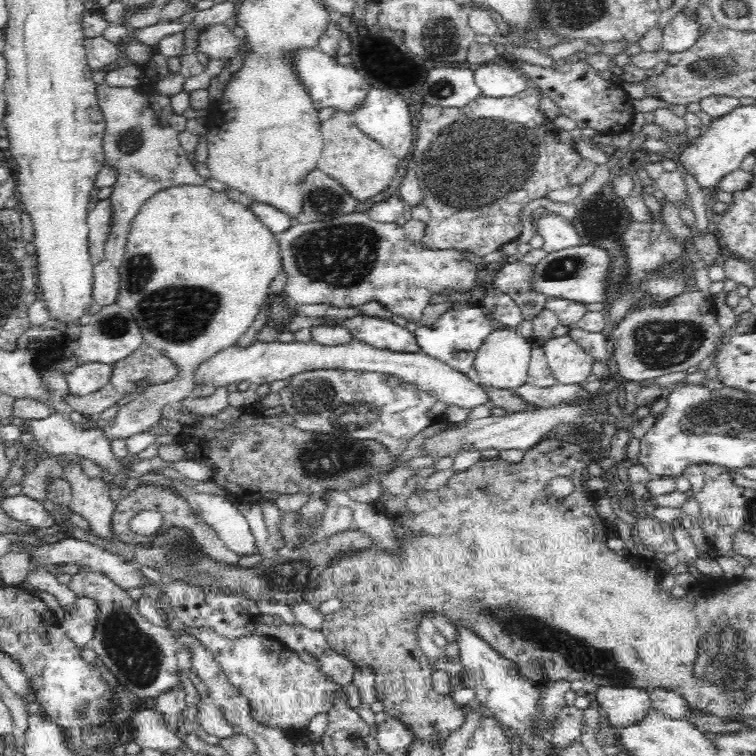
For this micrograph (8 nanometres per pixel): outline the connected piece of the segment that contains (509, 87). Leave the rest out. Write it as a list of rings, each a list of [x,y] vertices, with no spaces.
[[[484,64],[474,71],[482,95],[490,98],[510,98],[531,86],[530,80],[518,69],[500,64]]]

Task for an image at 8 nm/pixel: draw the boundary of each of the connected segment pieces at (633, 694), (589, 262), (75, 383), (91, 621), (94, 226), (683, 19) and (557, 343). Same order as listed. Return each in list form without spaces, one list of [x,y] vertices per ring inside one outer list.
[[[600,686],[592,697],[593,704],[604,714],[606,722],[618,728],[642,724],[653,708],[648,690],[638,687]]]
[[[580,244],[556,252],[547,253],[537,264],[529,278],[529,288],[546,299],[562,299],[582,305],[606,302],[604,299],[604,275],[611,269],[609,256],[598,246]]]
[[[100,362],[83,363],[76,366],[72,372],[66,372],[68,393],[72,396],[88,396],[107,386],[113,376],[113,366]]]
[[[77,598],[75,603],[71,606],[71,609],[63,609],[64,616],[62,616],[62,622],[60,626],[68,631],[72,642],[76,643],[76,647],[81,650],[84,645],[90,644],[95,626],[97,623],[97,606],[93,600],[89,598]]]
[[[109,199],[95,200],[91,205],[87,225],[89,226],[88,246],[92,262],[98,264],[105,255],[105,240],[109,231]]]
[[[695,10],[692,18],[686,16],[683,12],[678,12],[661,33],[663,42],[661,49],[668,54],[678,54],[688,50],[696,42],[699,35]]]
[[[568,335],[552,338],[543,350],[557,383],[581,385],[593,372],[594,359]]]

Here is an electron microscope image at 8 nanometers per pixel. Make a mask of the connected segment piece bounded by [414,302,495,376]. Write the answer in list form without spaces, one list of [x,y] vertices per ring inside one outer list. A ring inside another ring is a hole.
[[[458,302],[450,306],[431,326],[419,326],[415,336],[423,353],[448,364],[456,373],[473,375],[476,353],[486,338],[494,331],[495,323],[488,319],[486,312],[470,302]]]

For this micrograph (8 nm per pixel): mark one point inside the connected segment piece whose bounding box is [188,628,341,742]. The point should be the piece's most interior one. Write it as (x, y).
(284, 692)

